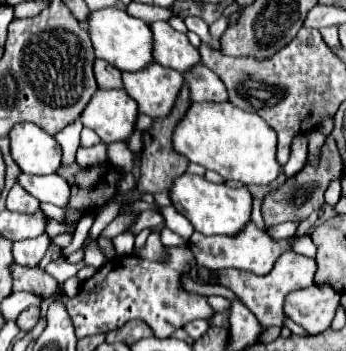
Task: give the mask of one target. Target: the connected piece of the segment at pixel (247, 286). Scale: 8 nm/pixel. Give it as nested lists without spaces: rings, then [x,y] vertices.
[[[283,253],[277,259],[277,265],[267,273],[267,275],[255,275],[249,271],[241,271],[241,269],[221,269],[221,271],[213,271],[213,279],[211,283],[215,285],[223,285],[227,289],[231,289],[239,301],[257,317],[261,329],[269,329],[273,325],[281,327],[283,325],[283,301],[285,295],[297,289],[305,289],[313,285],[313,275],[317,271],[317,263],[315,259],[309,257],[301,257],[297,253]]]

